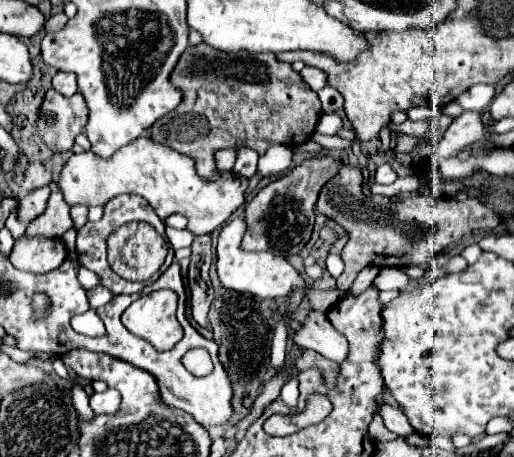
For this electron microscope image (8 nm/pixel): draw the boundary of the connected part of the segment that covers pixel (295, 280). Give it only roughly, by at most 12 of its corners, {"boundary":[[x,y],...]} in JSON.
{"boundary":[[242,216],[218,236],[218,276],[236,292],[288,298],[302,290],[328,312],[344,294],[310,290],[286,258],[240,250]]}

